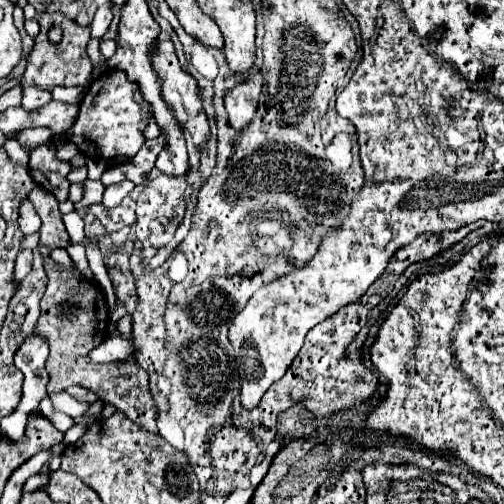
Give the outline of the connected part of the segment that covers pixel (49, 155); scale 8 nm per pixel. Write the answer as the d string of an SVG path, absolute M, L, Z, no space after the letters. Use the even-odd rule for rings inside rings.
M52 143L38 145L38 147L30 149L28 155L30 155L28 171L34 179L34 183L40 185L42 189L50 191L58 201L68 201L68 187L70 187L68 173L72 169L72 165L68 161L56 159Z

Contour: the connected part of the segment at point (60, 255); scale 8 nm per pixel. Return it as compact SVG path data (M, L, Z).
M55 248L50 252L49 257L56 263L61 264L64 269L76 269L76 265L74 265L74 261L68 255L66 249Z

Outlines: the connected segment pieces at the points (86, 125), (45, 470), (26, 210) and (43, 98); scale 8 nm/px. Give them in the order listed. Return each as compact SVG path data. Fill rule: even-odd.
M108 69L104 75L94 79L80 103L80 115L74 127L66 133L66 139L76 143L78 149L88 157L134 157L144 145L144 127L152 119L152 107L142 97L140 85L128 81L118 69Z
M45 463L36 475L30 477L23 486L22 493L34 491L36 488L43 487L48 483L49 463Z
M28 197L22 199L22 201L20 201L20 217L18 217L20 229L22 229L26 235L30 235L30 233L38 231L38 221L40 221L40 215L36 213L32 201L30 201Z
M24 87L24 97L22 97L22 107L26 111L38 111L40 107L44 107L46 103L52 101L50 91L42 91L36 87Z

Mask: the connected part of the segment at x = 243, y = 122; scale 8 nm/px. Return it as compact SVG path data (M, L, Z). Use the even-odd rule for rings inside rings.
M260 73L250 75L242 85L228 91L224 105L226 105L226 113L228 113L228 121L230 121L232 129L242 131L244 127L250 125L250 121L254 119L256 109L258 109L260 93L262 93L262 75Z

